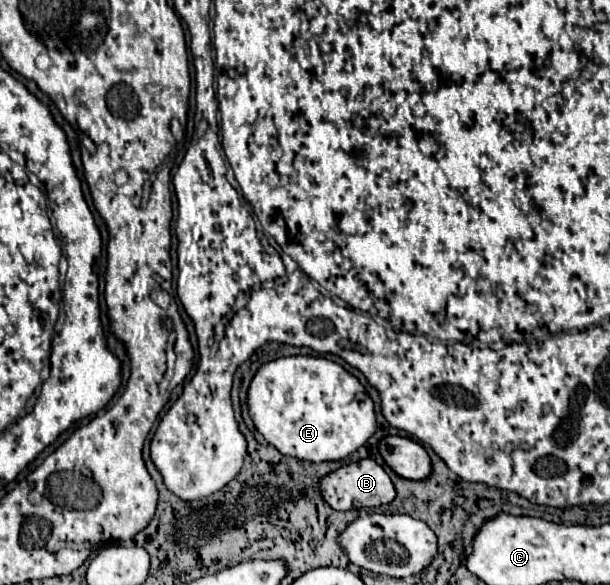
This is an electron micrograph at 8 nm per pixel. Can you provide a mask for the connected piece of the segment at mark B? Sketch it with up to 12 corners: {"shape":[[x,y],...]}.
{"shape":[[371,458],[321,480],[335,510],[389,504],[395,486]]}

